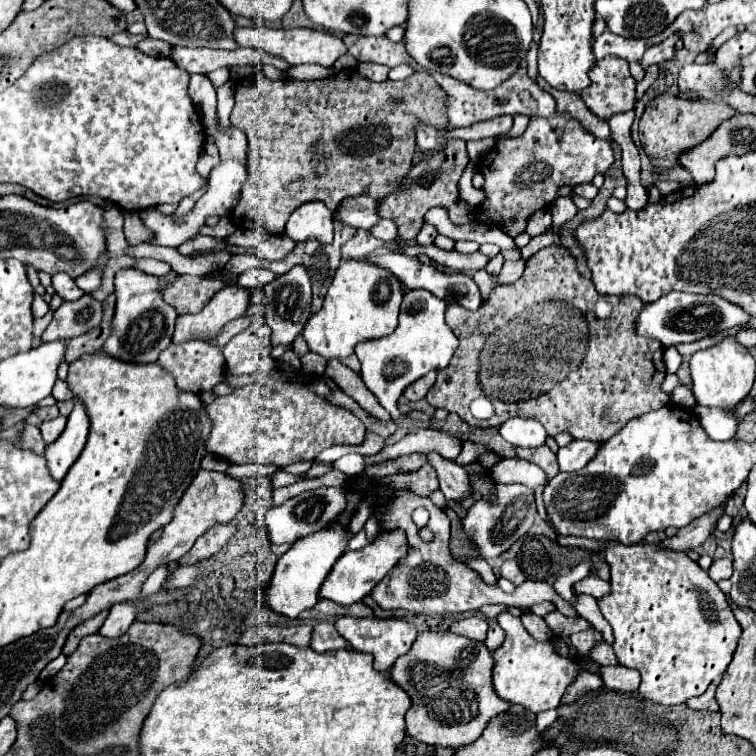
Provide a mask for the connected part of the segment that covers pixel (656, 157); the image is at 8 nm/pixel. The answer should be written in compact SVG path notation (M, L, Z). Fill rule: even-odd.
M665 92L653 98L641 116L641 122L639 122L641 144L655 168L675 168L683 152L701 144L705 138L709 138L717 130L721 122L725 122L731 116L735 116L735 110L721 100L699 102L699 100L679 98Z

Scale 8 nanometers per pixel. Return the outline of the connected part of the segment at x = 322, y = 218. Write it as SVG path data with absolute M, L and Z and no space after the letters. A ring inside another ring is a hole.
M307 202L291 214L285 236L293 242L305 242L313 236L321 244L329 244L333 242L333 212L323 202Z

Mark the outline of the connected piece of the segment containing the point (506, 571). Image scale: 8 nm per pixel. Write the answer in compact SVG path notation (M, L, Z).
M505 560L503 562L503 566L501 566L501 578L511 580L515 586L519 586L519 584L525 582L525 574L521 572L521 568L517 566L515 560Z

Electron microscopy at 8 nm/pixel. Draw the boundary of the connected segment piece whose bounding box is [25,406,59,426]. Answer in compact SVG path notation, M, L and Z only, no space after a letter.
M49 406L49 408L37 408L37 410L35 410L33 414L29 414L25 420L27 420L29 424L39 426L39 424L43 424L45 420L53 420L55 416L59 416L57 406Z

